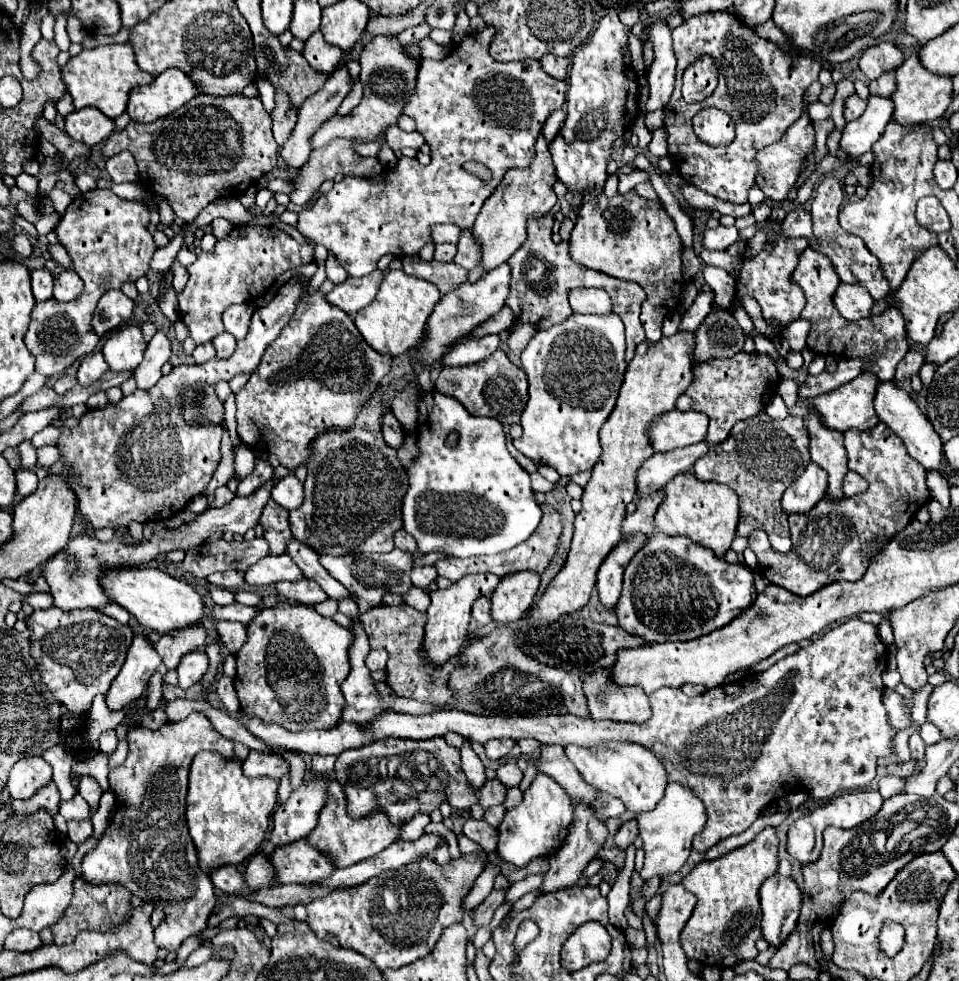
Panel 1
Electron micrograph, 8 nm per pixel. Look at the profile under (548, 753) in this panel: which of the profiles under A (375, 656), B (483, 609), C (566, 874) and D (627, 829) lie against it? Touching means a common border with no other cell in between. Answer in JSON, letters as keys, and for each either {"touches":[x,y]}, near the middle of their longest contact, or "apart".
{"A":"apart","B":"apart","C":{"touches":[583,802]},"D":"apart"}

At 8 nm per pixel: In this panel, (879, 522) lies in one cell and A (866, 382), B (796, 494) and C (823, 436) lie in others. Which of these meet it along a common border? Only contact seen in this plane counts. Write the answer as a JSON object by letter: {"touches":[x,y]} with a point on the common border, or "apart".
{"A":{"touches":[860,429]},"B":{"touches":[810,509]},"C":{"touches":[845,451]}}

